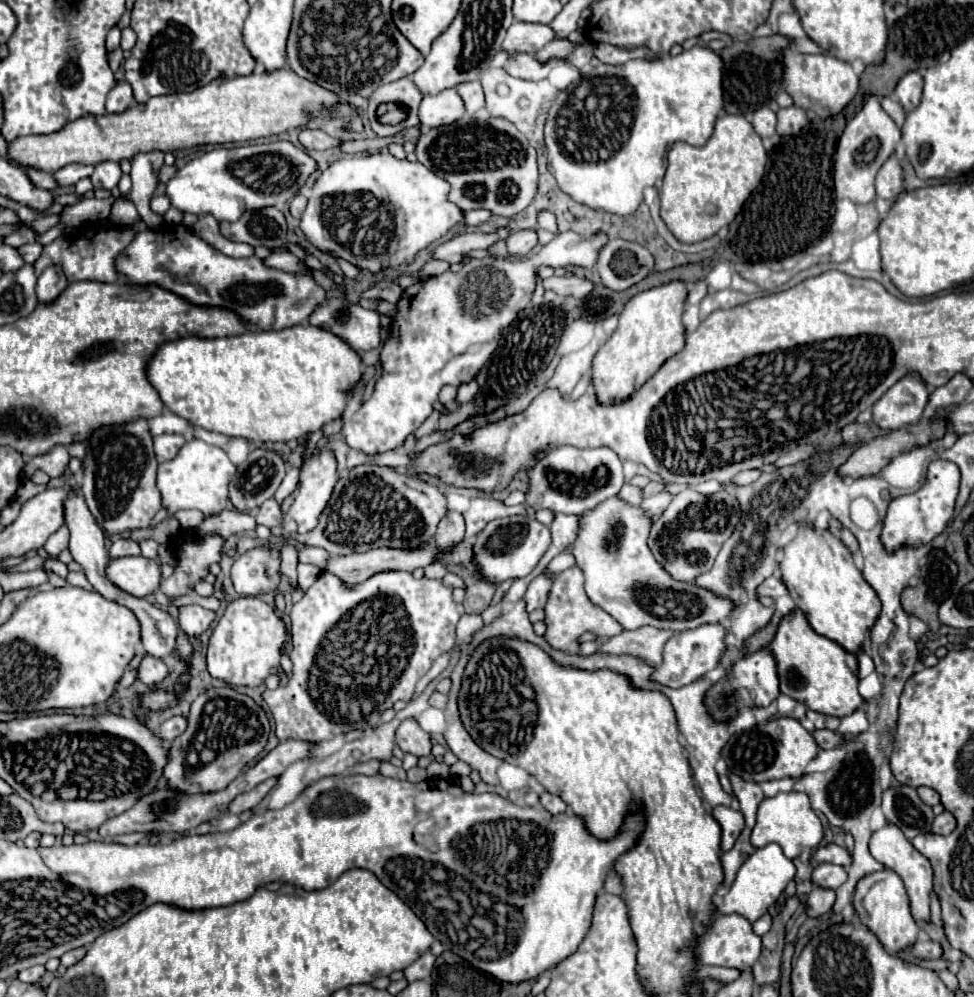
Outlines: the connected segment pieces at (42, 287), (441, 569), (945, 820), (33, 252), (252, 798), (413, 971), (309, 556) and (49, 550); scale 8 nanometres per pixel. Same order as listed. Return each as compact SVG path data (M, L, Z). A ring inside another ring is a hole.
M57 267L45 269L37 279L39 303L43 303L43 305L53 303L65 291L65 287L67 287L67 279L61 273L61 269L57 269Z
M439 561L425 567L425 577L429 577L429 579L443 579L445 575L447 575L447 567Z
M943 811L941 815L937 815L933 819L933 825L931 825L931 831L933 833L939 833L939 835L949 835L951 831L955 829L955 817L947 811Z
M29 243L29 245L21 245L19 249L19 255L23 257L25 263L35 263L37 257L41 255L41 243Z
M269 779L269 781L263 781L261 785L257 785L255 789L251 789L251 791L247 791L247 793L237 795L237 797L229 803L227 811L229 811L229 813L239 815L239 813L243 813L243 811L253 809L253 807L255 807L255 805L257 805L265 795L267 795L267 791L269 791L275 783L277 783L277 779Z
M427 951L423 953L415 963L411 963L409 967L403 969L403 975L407 981L419 981L419 979L427 979L429 973L433 971L433 963L435 963L435 957Z
M303 547L299 549L299 561L313 563L319 569L323 569L329 561L329 553L325 553L325 549L319 549L319 547Z
M61 527L57 533L53 533L53 537L49 537L49 541L43 545L43 549L49 557L59 557L59 553L63 549L67 549L67 545L69 545L69 529Z

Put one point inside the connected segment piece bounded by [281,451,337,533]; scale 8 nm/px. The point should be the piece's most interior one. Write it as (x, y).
(318, 477)

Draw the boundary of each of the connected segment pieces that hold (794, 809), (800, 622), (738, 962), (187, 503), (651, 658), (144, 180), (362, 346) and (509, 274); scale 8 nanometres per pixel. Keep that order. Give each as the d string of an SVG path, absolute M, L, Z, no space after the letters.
M779 793L775 797L763 799L757 811L757 823L751 833L751 843L753 847L763 847L769 843L777 843L787 859L795 859L801 855L805 849L815 849L819 841L823 839L823 827L815 811L811 809L809 797L805 793Z
M795 609L791 615L781 619L767 649L777 661L779 689L783 695L807 705L813 711L835 717L845 717L863 705L857 691L857 657L845 653L845 649L827 637L813 633L801 609Z
M717 915L703 937L697 943L697 959L701 965L721 965L747 971L753 967L761 953L761 937L753 933L751 923L737 915Z
M201 439L187 441L175 459L159 465L157 487L161 491L163 507L173 515L179 509L197 509L205 517L217 515L227 507L227 487L235 473L235 465L229 461L221 447L207 445Z
M641 627L635 631L623 631L605 643L599 643L597 653L609 655L631 655L645 661L651 667L661 665L661 649L671 637L671 631L655 627Z
M161 151L139 153L131 161L133 189L129 193L129 199L135 203L143 223L147 223L151 229L157 229L164 225L164 218L154 214L149 204L149 199L153 197L153 193L159 185L159 169L161 167L163 167L163 153Z
M345 297L329 299L319 305L311 313L309 323L335 333L355 351L381 347L379 313L373 309L363 309L359 303L349 303Z
M567 231L559 233L535 257L495 259L487 255L485 259L471 259L471 263L467 263L459 273L445 271L443 275L429 277L405 289L401 301L397 303L399 311L393 319L393 329L389 331L389 339L385 341L381 351L381 379L375 383L371 399L365 401L343 425L343 437L347 445L363 453L383 453L401 445L431 415L433 403L443 385L461 385L475 379L481 367L491 359L491 355L499 347L499 331L507 327L517 317L517 313L529 303L535 289L535 271L539 267L577 265L593 269L593 265L597 263L597 255L601 247L607 245L607 241L609 237L601 231L589 235L587 239L581 239L577 233Z

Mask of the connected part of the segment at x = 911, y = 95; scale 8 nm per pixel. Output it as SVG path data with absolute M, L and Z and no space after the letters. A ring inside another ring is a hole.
M909 71L895 87L895 95L907 113L919 105L921 91L923 91L923 77L917 71Z

